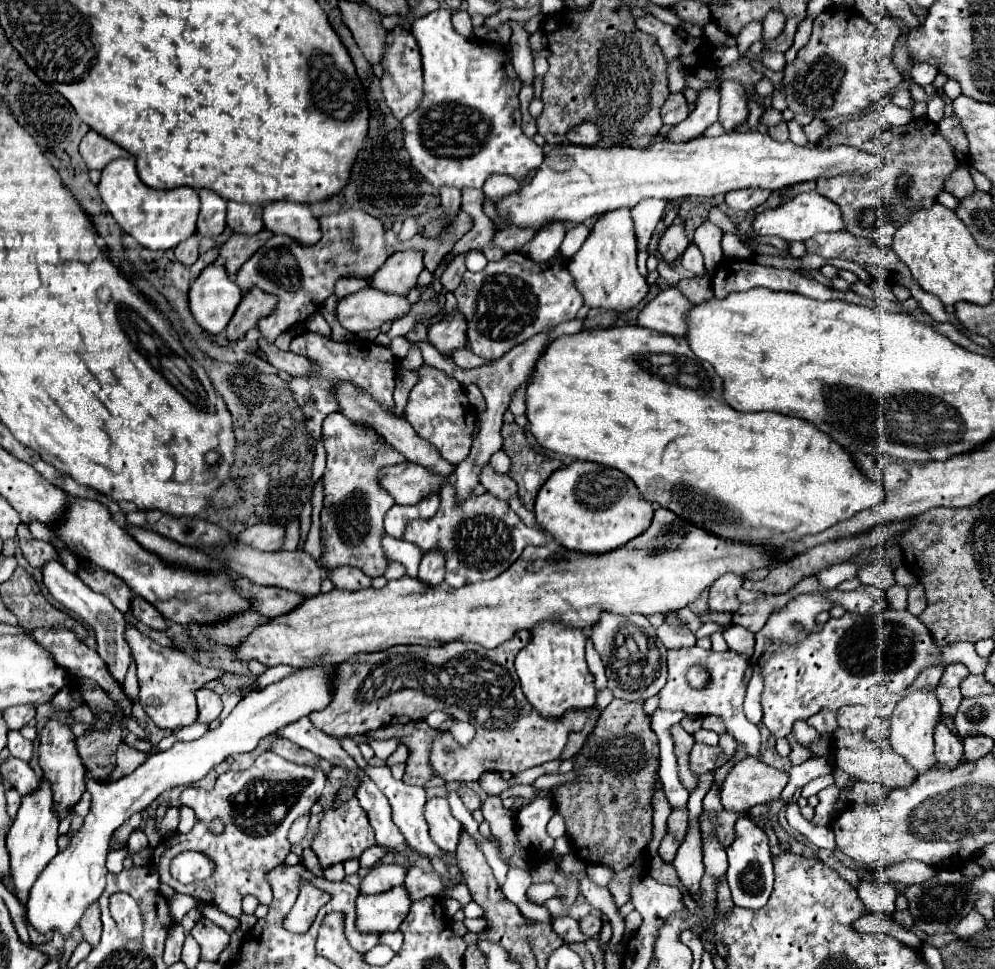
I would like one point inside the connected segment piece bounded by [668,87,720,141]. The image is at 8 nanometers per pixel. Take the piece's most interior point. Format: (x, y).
(705, 113)

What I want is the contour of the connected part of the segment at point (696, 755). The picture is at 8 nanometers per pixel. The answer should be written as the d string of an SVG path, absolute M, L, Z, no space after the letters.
M696 743L690 753L690 767L694 773L702 775L708 771L714 771L726 763L726 753L720 749L720 745L704 745Z

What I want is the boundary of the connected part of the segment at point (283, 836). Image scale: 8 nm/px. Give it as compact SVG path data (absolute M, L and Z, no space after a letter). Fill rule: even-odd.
M262 753L256 763L246 771L226 771L218 775L212 791L200 787L186 787L180 795L180 803L196 811L196 825L192 831L160 843L154 849L154 865L162 883L170 885L176 893L192 895L204 903L218 907L230 917L240 917L240 901L244 895L254 895L260 903L272 903L270 885L264 873L276 867L292 849L288 831L292 823L308 815L312 805L322 795L326 775L320 769L294 765L274 753ZM220 819L224 823L222 833L212 833L210 823ZM180 851L200 851L214 859L216 869L208 883L182 885L170 875L170 861Z

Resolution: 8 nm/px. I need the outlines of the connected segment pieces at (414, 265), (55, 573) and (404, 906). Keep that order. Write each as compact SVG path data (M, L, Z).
M398 251L392 253L390 259L386 259L386 263L374 273L374 277L368 279L368 285L406 297L416 287L416 279L422 269L424 265L420 251Z
M50 561L42 567L42 575L44 575L44 585L48 587L50 595L62 603L66 609L78 613L86 625L90 625L96 633L96 639L98 639L98 655L106 661L110 673L114 675L114 679L118 681L124 681L124 675L126 675L126 669L130 665L130 645L126 643L126 637L124 637L124 631L126 631L126 621L122 617L122 613L110 603L108 597L104 595L98 595L94 591L90 591L90 587L86 587L86 583L80 581L80 577L72 571L68 571L62 563L58 561Z
M402 885L382 895L358 895L356 927L358 931L386 933L396 931L410 911L410 899Z

